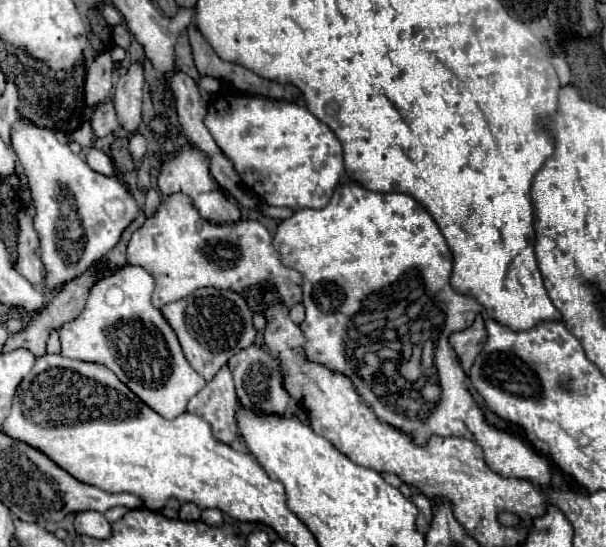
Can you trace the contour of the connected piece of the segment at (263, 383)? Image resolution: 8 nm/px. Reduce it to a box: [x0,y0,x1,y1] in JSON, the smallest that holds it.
[228,344,292,414]

